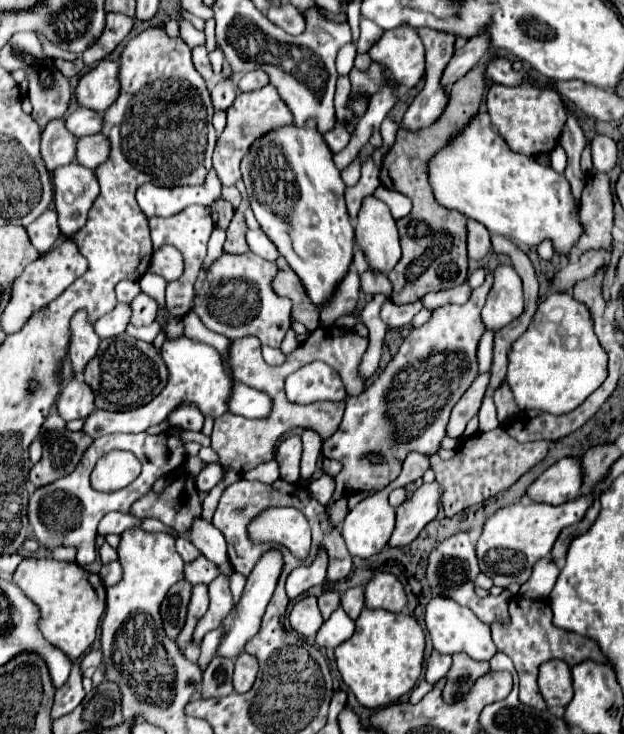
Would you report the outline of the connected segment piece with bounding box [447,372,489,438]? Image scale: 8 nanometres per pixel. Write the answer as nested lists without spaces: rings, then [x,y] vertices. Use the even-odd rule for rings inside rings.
[[[489,372],[479,374],[475,382],[469,386],[469,390],[463,394],[463,398],[457,402],[457,406],[451,412],[451,420],[447,426],[447,436],[451,438],[461,438],[467,422],[479,412],[481,400],[485,396],[485,390],[489,386]]]

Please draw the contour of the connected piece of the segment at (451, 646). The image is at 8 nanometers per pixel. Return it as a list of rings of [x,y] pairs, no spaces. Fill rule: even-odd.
[[[441,596],[431,598],[431,602],[427,604],[425,624],[427,624],[427,630],[431,634],[433,648],[437,648],[437,652],[455,654],[455,652],[463,650],[473,660],[491,660],[497,652],[497,648],[491,640],[489,626],[485,622],[481,622],[469,608],[459,606],[453,600],[447,600],[447,598],[441,598]]]

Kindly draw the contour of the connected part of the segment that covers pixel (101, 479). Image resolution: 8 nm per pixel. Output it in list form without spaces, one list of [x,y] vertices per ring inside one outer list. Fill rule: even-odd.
[[[109,452],[101,457],[91,474],[91,486],[99,492],[115,492],[131,484],[139,474],[139,460],[131,452]]]

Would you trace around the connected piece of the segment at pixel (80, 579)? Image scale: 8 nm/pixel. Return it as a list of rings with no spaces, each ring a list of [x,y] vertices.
[[[25,558],[13,572],[13,582],[41,608],[39,628],[51,644],[77,660],[97,636],[99,620],[105,612],[105,584],[99,574],[81,568],[77,562],[57,562],[53,558]]]

